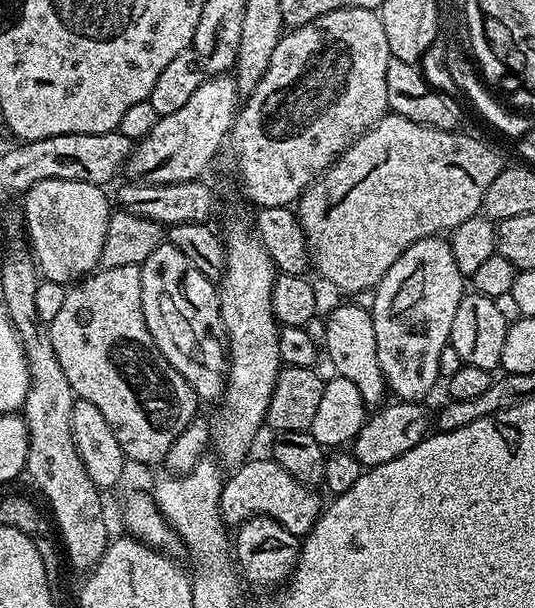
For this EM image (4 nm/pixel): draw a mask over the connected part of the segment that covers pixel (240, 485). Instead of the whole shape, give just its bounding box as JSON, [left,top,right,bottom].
[221,458,323,538]

